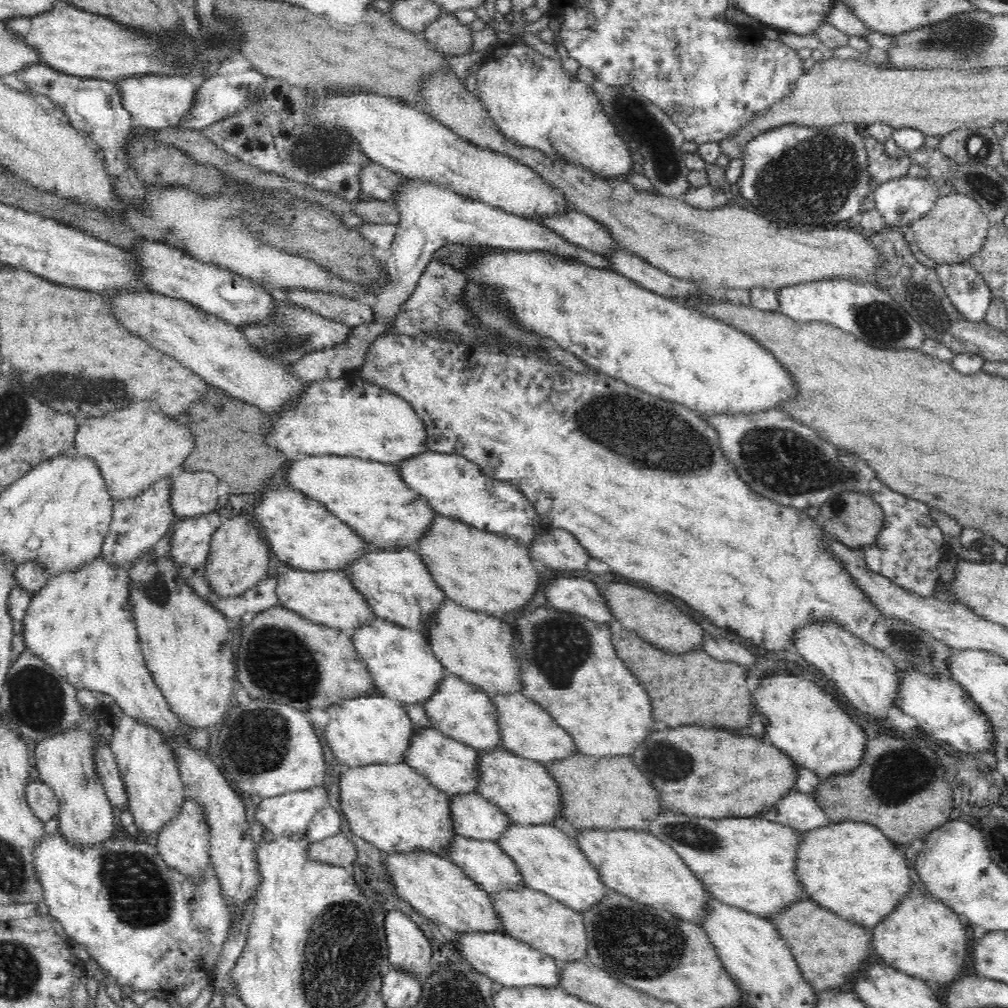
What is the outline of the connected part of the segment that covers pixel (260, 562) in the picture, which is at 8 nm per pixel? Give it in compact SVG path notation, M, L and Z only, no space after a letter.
M234 516L216 530L210 544L208 556L208 579L218 595L234 596L250 590L267 576L270 564L270 543L261 534L260 527L244 516Z

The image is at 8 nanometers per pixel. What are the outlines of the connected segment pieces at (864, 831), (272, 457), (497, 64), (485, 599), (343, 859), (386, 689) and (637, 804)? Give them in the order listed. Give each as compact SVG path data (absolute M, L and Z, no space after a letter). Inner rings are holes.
M853 821L831 823L825 828L804 831L802 843L799 853L798 879L806 887L807 898L836 913L842 919L862 925L870 931L882 924L882 920L902 904L902 900L910 894L911 889L917 890L910 876L912 866L908 864L904 854L898 850L901 846L888 838L886 833L876 826Z
M214 388L206 396L196 400L194 405L188 408L188 414L190 420L187 424L194 433L196 445L195 450L188 456L188 460L182 462L181 467L184 470L214 473L219 480L224 480L228 486L232 486L234 494L252 494L256 490L262 491L264 484L288 464L288 458L281 450L267 444L274 425L272 425L272 418L257 407L249 406L232 396L227 396L220 389Z
M507 44L496 56L481 65L476 74L477 98L483 102L489 117L498 125L502 136L515 146L533 148L550 160L561 160L566 164L581 166L600 178L620 178L633 174L632 147L622 137L614 120L606 113L590 82L570 74L562 66L562 58L542 56L530 45Z
M436 514L430 532L420 540L416 552L449 599L493 617L496 612L510 614L522 610L542 587L542 578L534 568L539 565L527 545L509 535L474 529L440 514Z
M342 833L324 837L322 840L312 842L309 856L313 860L325 862L352 870L352 864L358 858L356 843Z
M374 618L352 634L356 651L366 661L366 666L376 683L378 694L398 701L403 706L426 704L442 684L449 670L442 665L430 647L427 636L417 630L402 628L398 624Z
M579 752L570 758L548 764L546 768L561 785L566 821L578 830L649 831L652 822L664 812L660 792L636 766L632 756L628 756L628 760L618 760L618 756L594 757ZM626 770L628 780L624 780Z

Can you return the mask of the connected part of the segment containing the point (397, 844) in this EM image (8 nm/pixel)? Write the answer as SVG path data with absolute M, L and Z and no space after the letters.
M408 763L370 764L366 767L350 768L340 775L340 805L354 835L378 846L388 854L408 855L430 852L448 858L454 840L460 834L454 827L451 797L435 788L428 779L418 774Z

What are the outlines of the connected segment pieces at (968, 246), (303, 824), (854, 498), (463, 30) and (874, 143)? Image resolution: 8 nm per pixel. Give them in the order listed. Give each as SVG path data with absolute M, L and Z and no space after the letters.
M950 193L938 196L931 211L913 221L910 228L919 250L939 265L968 263L972 256L984 248L991 225L976 200L964 194Z
M314 786L314 788L297 790L296 792L262 799L258 806L251 809L251 818L252 820L258 820L275 836L301 837L307 833L312 818L326 806L329 806L326 786Z
M842 492L828 498L820 507L818 519L824 530L836 541L852 548L865 548L876 542L883 527L883 510L869 496L861 492Z
M444 12L436 22L428 24L423 31L434 47L445 54L468 54L472 50L472 28L458 21L453 14Z
M866 136L866 151L868 151L868 172L874 185L908 175L908 170L914 163L908 152L902 153L898 158L888 156L884 143L874 137Z

